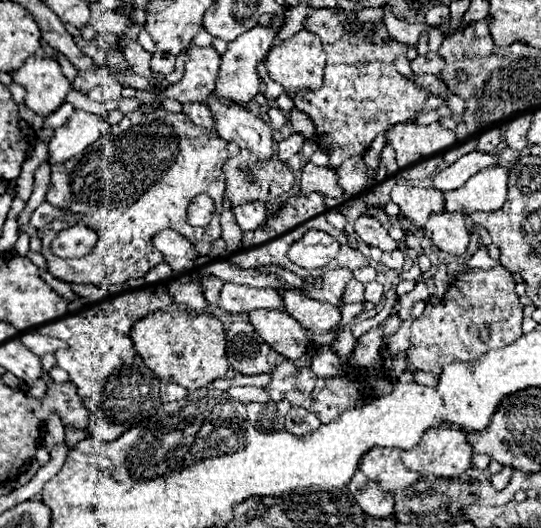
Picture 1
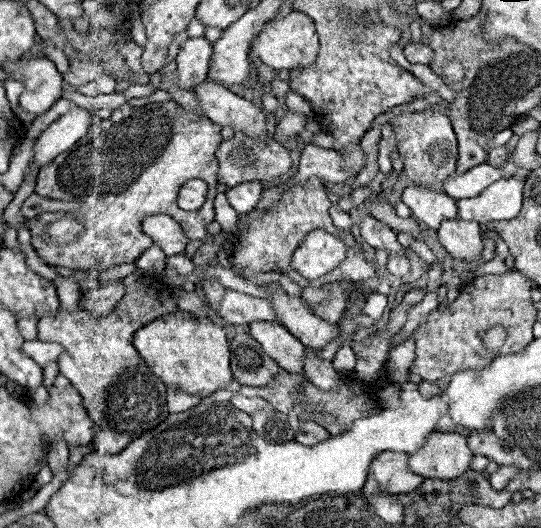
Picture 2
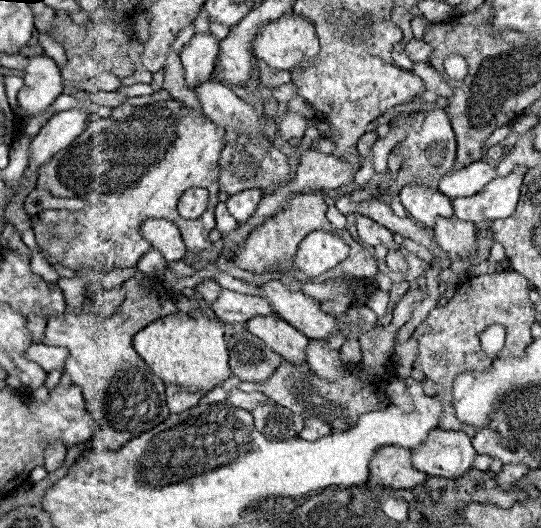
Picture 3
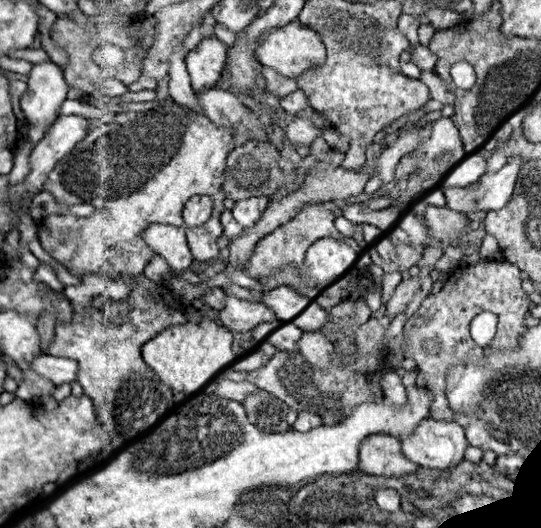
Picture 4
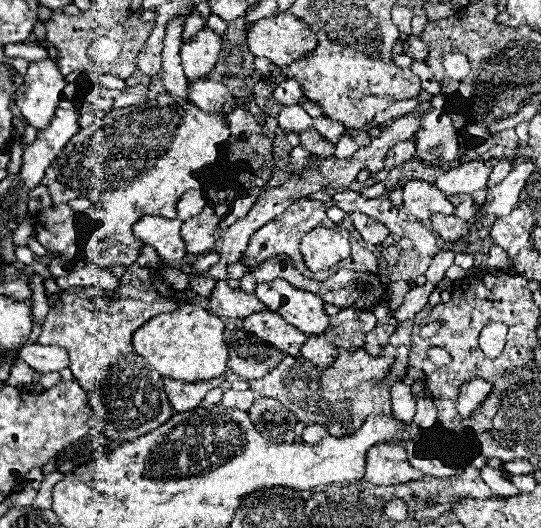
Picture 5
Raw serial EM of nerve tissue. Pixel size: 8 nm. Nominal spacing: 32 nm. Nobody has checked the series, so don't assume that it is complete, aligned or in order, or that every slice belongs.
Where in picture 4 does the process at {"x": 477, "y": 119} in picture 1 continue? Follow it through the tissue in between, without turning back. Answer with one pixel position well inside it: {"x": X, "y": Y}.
{"x": 516, "y": 77}

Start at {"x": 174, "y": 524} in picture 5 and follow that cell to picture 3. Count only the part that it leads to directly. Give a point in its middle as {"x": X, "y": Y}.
{"x": 164, "y": 496}

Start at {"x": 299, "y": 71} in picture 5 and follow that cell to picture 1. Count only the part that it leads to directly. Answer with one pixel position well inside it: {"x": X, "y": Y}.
{"x": 361, "y": 97}

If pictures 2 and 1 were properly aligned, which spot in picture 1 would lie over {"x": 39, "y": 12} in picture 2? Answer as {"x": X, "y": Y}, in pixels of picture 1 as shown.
{"x": 43, "y": 14}

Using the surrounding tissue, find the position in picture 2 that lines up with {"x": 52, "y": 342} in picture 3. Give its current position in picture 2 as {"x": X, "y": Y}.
{"x": 45, "y": 338}

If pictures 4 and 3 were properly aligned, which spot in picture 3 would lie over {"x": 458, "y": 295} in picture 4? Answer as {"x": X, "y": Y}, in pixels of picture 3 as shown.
{"x": 467, "y": 306}

